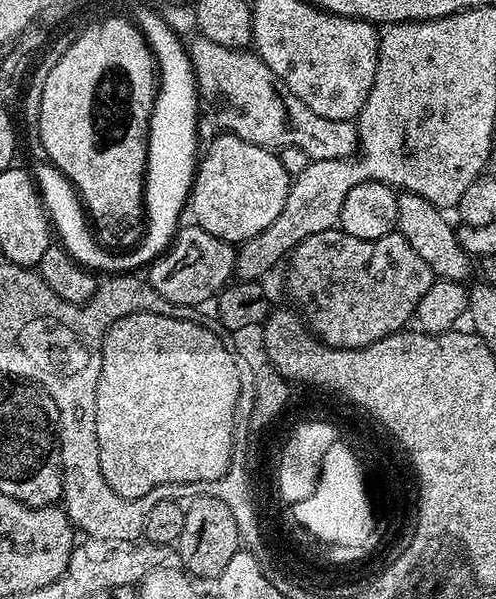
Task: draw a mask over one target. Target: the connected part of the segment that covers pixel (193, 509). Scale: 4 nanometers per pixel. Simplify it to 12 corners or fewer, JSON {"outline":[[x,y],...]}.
{"outline":[[214,493],[186,504],[175,544],[182,568],[218,578],[241,547]]}

